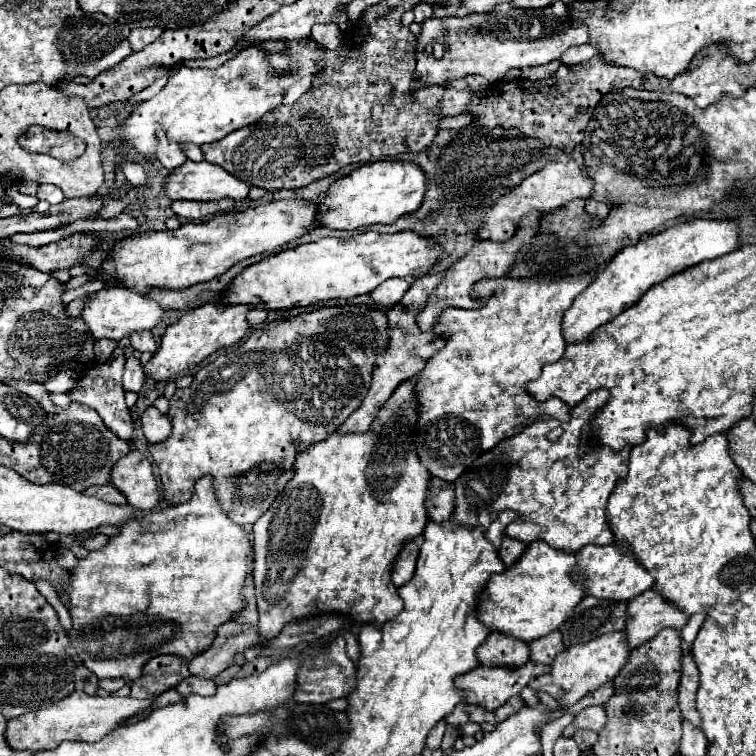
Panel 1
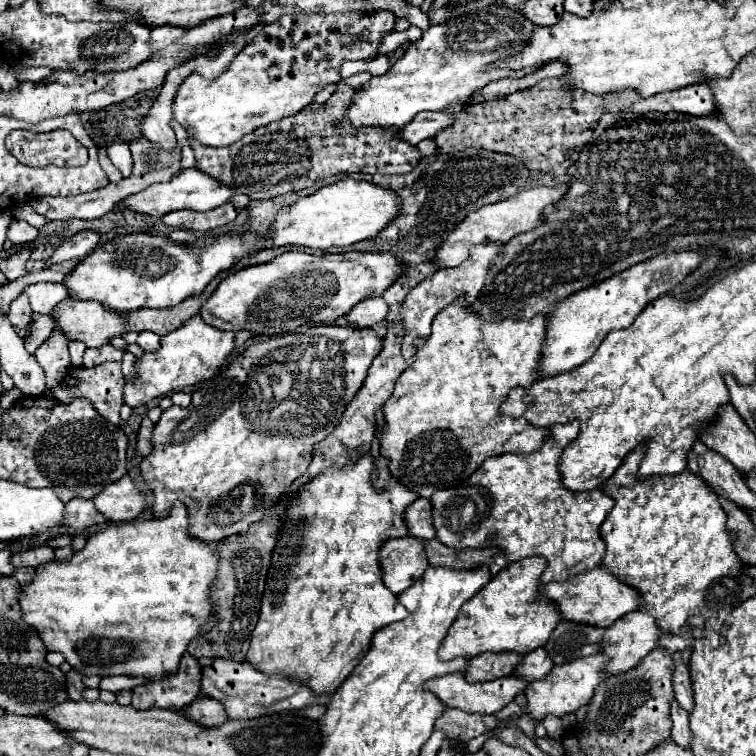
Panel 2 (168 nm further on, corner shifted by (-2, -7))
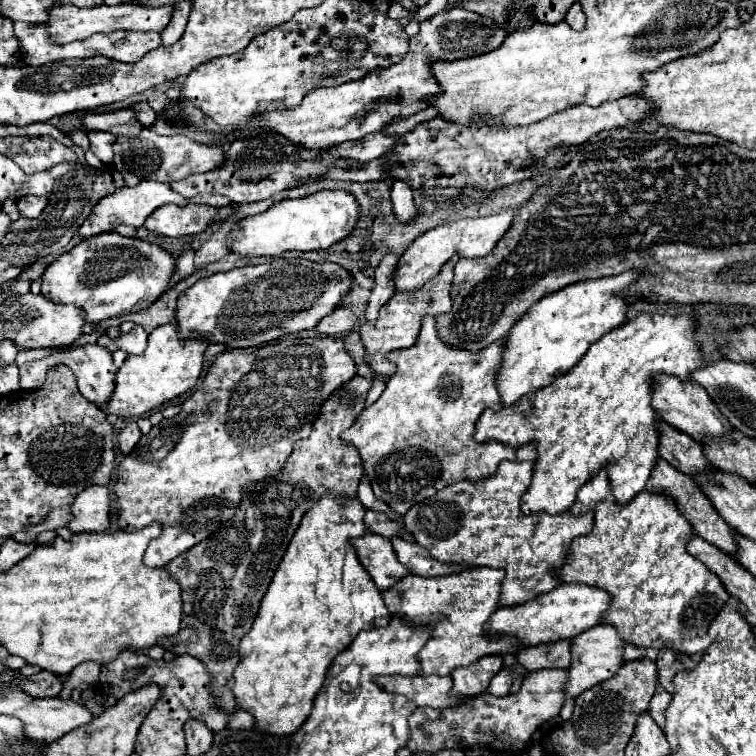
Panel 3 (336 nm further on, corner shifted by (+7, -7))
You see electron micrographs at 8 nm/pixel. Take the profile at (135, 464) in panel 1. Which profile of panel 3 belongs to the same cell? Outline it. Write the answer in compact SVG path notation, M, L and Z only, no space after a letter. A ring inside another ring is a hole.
M101 485L85 487L71 505L69 531L103 533L109 529L109 491Z

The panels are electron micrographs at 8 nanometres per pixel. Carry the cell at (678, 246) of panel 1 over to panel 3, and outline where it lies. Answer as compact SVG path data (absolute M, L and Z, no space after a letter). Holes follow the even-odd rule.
M627 271L615 277L587 279L583 283L573 283L555 295L547 295L547 299L539 299L539 303L511 327L503 341L507 343L507 351L503 351L499 379L495 379L501 405L511 407L525 393L551 385L557 377L567 373L597 339L619 327L625 321L627 303L623 297L617 297L617 293L637 281L637 277L639 271Z

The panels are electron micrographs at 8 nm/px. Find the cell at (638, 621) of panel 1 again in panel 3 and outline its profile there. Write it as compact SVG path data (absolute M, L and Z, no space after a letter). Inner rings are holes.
M595 625L587 629L585 633L571 639L571 665L567 669L567 683L563 685L563 691L567 697L577 697L579 693L591 689L593 685L609 679L615 675L615 671L621 667L621 653L625 643L619 639L617 629L611 625Z

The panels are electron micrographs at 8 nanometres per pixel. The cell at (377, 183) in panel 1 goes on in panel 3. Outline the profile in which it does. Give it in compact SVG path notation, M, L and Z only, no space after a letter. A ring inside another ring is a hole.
M317 191L303 199L279 201L265 213L241 219L227 235L227 249L245 257L275 257L285 251L327 249L351 233L357 217L359 205L353 195L345 191Z

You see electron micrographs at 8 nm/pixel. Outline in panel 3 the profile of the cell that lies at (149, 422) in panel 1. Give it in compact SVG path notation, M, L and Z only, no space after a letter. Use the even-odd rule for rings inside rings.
M129 423L127 427L123 427L123 429L121 429L121 433L119 433L119 437L117 437L119 449L127 455L127 453L137 445L139 437L141 437L141 431L139 431L137 423Z

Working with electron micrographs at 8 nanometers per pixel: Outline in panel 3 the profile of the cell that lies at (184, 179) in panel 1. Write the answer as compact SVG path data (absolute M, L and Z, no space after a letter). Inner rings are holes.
M143 181L135 187L123 187L117 189L115 193L103 197L91 211L91 215L85 219L85 223L79 227L79 235L81 237L93 237L99 233L107 233L113 227L119 225L133 225L133 227L141 227L145 223L145 219L161 205L167 203L175 203L175 205L185 205L185 197L181 197L179 193L175 193L167 183L155 183L155 181Z

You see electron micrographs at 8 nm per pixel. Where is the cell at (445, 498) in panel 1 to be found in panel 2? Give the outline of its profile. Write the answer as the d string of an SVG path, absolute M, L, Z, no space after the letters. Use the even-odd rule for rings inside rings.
M418 497L406 511L406 525L410 535L420 537L420 539L434 539L436 537L436 529L432 527L432 503L430 499Z

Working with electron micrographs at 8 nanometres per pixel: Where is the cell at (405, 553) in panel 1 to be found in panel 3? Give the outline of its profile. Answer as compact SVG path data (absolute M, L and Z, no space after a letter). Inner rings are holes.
M367 533L363 537L351 539L351 545L355 547L361 565L371 575L379 591L389 589L395 581L407 575L407 567L397 561L389 539L379 537L375 533Z

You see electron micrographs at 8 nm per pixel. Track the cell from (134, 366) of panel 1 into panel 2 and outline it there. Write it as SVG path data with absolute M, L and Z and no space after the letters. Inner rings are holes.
M124 351L124 359L122 359L122 375L126 381L134 381L136 379L136 357L128 351Z

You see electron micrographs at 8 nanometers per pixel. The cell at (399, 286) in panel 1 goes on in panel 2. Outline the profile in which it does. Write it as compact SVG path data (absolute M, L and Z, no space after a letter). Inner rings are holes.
M382 297L364 299L348 313L348 321L354 323L356 327L372 327L372 325L384 321L388 309L390 307L388 307L388 303L384 303Z

